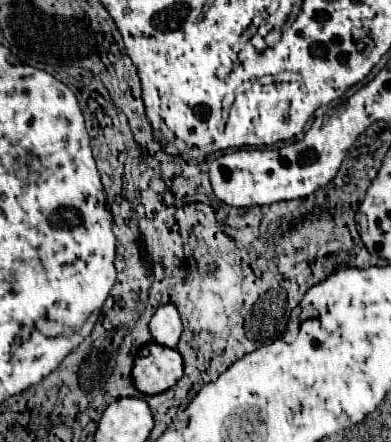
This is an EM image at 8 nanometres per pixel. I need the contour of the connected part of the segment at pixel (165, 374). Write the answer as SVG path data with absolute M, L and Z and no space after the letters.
M150 342L134 360L132 380L144 394L160 394L182 378L182 356L168 346Z

